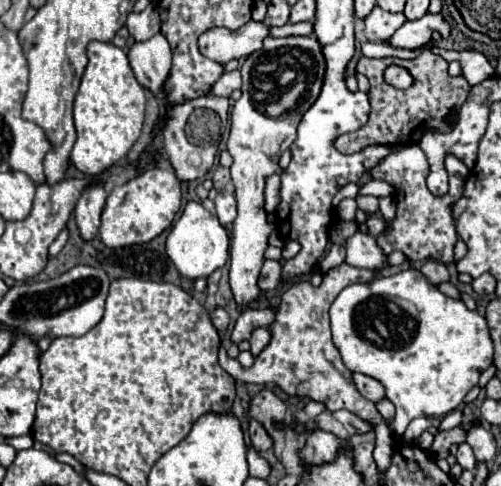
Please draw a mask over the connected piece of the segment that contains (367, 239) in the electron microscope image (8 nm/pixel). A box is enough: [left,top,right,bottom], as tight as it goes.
[346,232,386,270]

